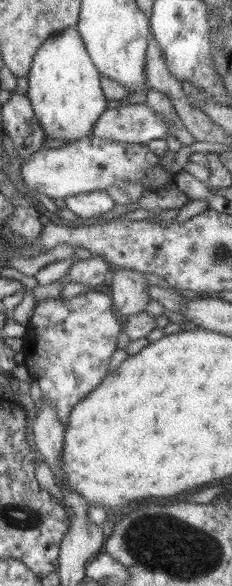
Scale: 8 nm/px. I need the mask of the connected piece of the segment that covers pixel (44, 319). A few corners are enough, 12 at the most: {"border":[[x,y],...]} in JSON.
{"border":[[90,290],[35,301],[23,366],[64,428],[122,327]]}

